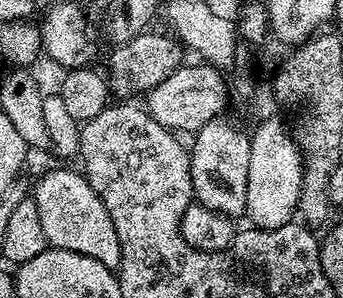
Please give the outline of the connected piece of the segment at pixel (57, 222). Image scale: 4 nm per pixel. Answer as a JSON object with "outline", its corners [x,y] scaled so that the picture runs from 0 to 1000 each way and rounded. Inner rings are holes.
{"outline":[[[143,567],[93,624],[90,658],[102,695],[114,695],[114,735],[125,748],[134,826],[184,842],[219,842],[254,856],[300,896],[341,909],[353,896],[347,789],[335,789],[335,748],[300,695],[300,668],[277,654],[277,628],[245,577],[213,567]]]}

